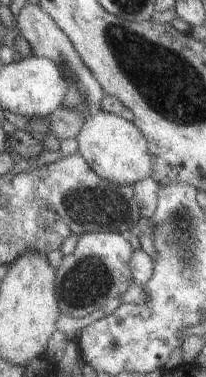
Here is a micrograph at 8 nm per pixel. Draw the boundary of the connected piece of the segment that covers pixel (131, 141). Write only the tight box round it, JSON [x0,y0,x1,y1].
[76,109,155,186]

